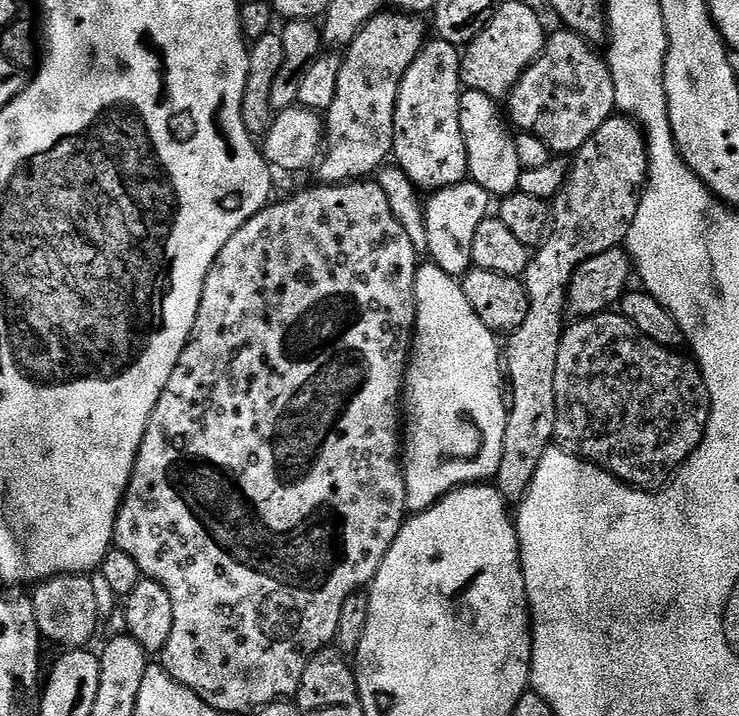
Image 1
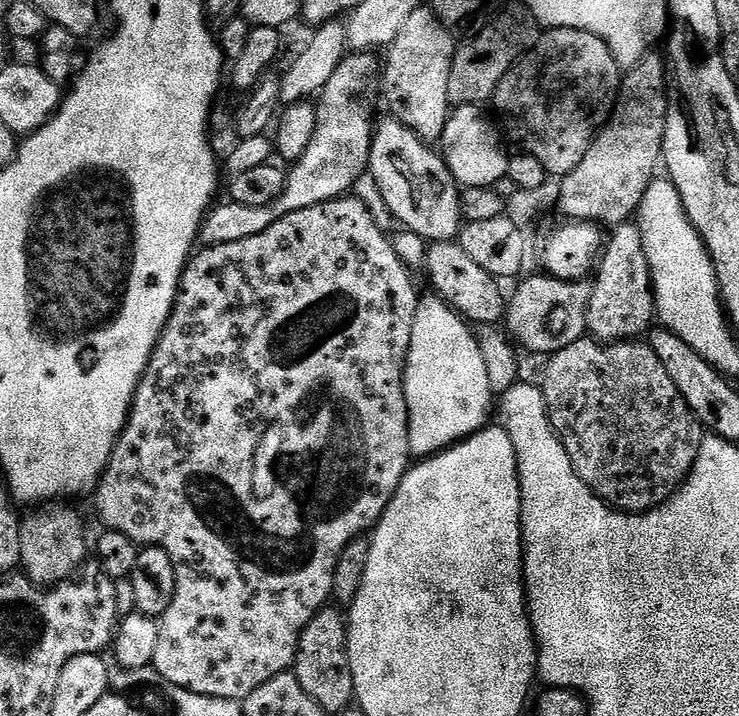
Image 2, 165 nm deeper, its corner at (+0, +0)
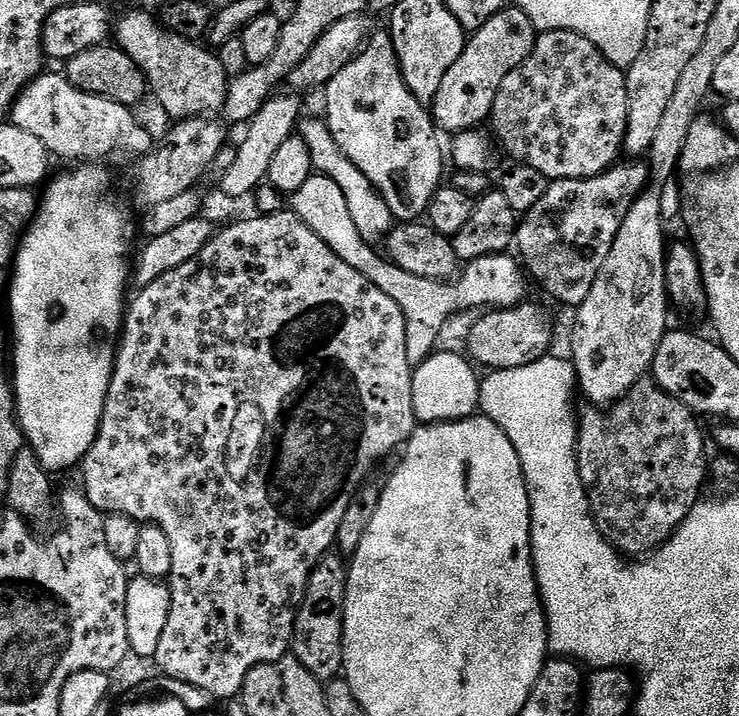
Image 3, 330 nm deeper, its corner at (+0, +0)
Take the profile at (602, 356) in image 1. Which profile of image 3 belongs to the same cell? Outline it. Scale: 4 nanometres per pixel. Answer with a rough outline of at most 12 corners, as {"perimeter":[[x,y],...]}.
{"perimeter":[[648,378],[578,412],[596,529],[640,558],[701,499],[701,421]]}

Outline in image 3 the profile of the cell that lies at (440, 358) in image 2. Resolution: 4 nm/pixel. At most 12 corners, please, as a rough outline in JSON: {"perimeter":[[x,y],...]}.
{"perimeter":[[436,350],[414,368],[421,425],[477,415],[481,377]]}

